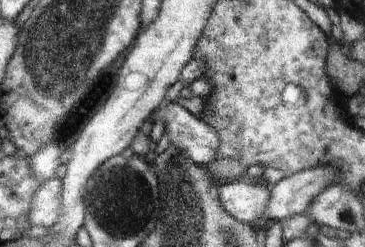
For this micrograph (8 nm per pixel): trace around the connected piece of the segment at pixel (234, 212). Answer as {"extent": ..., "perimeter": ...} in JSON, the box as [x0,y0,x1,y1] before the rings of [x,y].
{"extent":[218,180,270,228],"perimeter":[[[247,180],[219,185],[218,201],[230,218],[255,228],[266,211],[270,185]]]}

